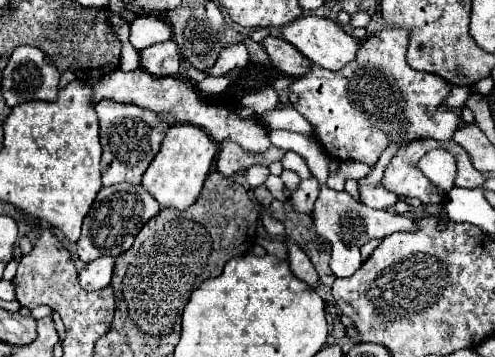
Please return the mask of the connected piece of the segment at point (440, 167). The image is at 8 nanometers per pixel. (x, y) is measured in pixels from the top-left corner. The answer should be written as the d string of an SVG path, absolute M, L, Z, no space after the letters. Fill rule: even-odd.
M434 149L434 151L428 151L418 167L426 173L426 177L430 181L443 190L444 193L448 193L452 187L454 187L455 175L456 175L456 159L450 151L446 149Z

